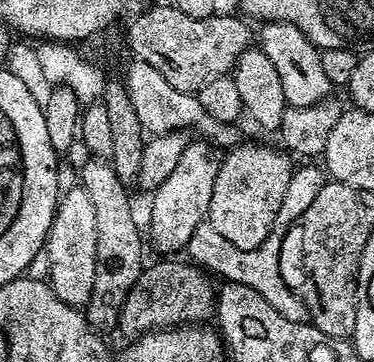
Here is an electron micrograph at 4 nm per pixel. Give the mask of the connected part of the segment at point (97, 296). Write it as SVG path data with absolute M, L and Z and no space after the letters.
M94 157L88 160L84 167L78 168L78 182L94 206L94 217L97 220L97 259L92 296L85 306L85 314L93 330L108 333L107 331L114 332L118 328L122 305L144 271L145 235L144 232L143 235L139 232L139 223L135 220L135 211L127 196L130 195L129 189L121 185L121 177L117 177L110 162Z

